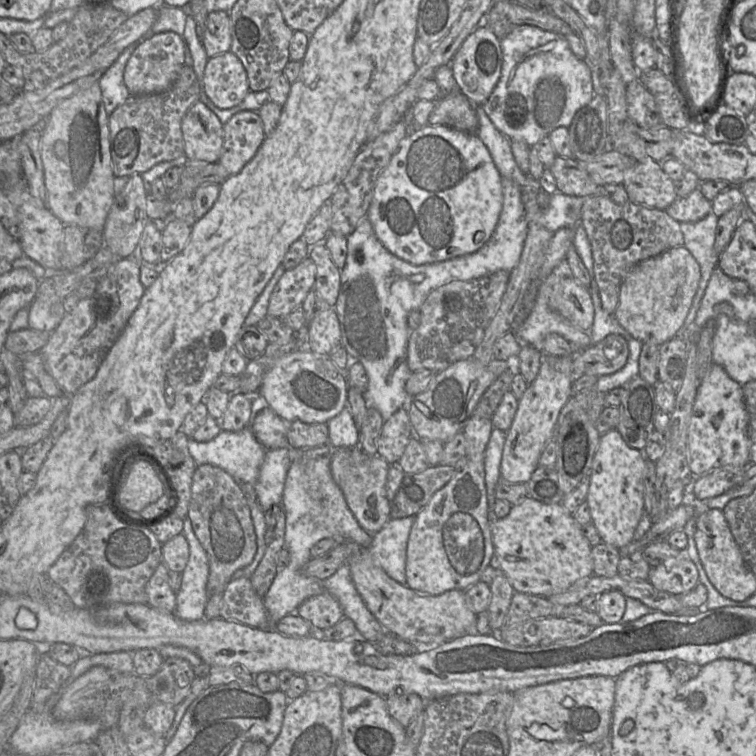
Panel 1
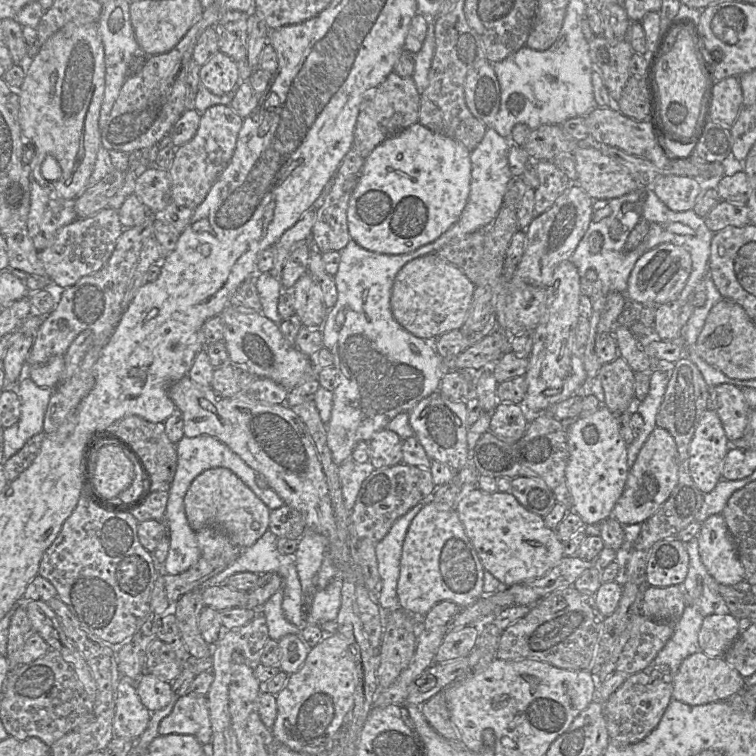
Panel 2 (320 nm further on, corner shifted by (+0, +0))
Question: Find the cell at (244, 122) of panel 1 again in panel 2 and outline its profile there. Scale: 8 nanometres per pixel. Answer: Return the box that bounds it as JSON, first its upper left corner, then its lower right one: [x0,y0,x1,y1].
[168,105,243,210]

